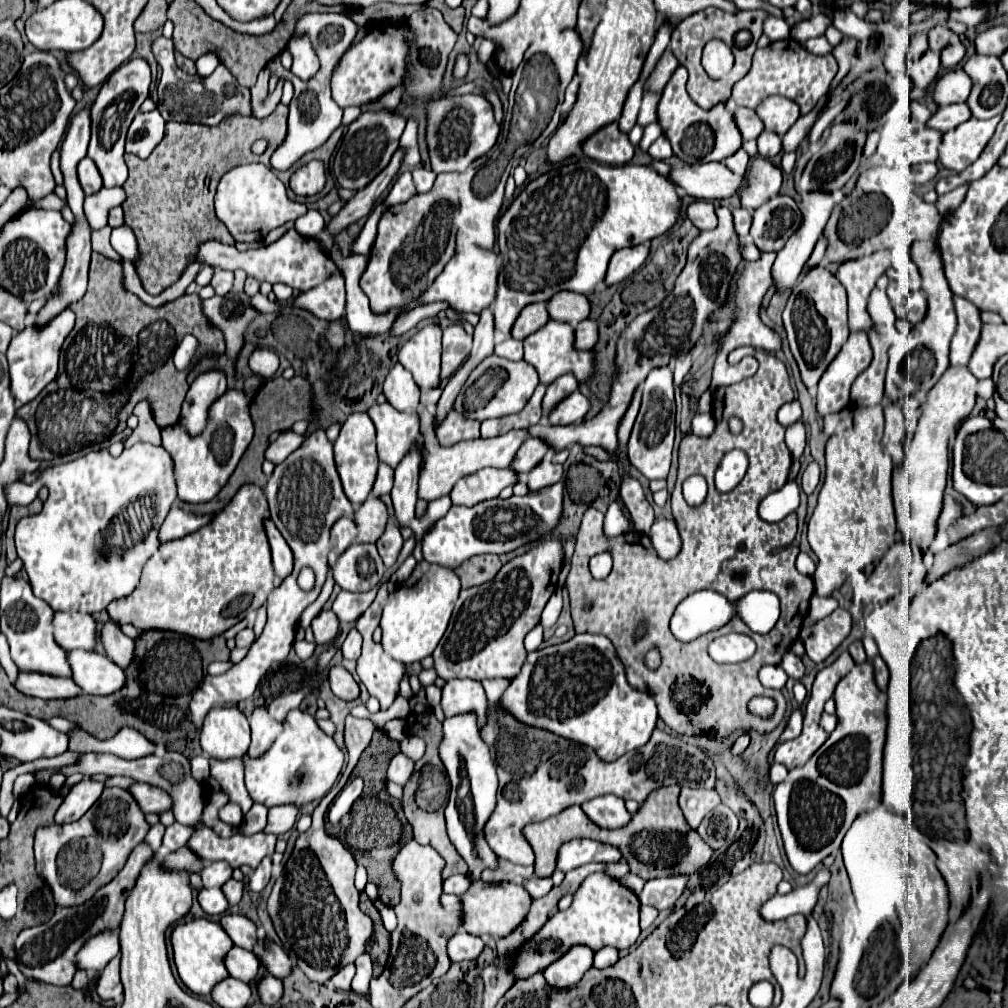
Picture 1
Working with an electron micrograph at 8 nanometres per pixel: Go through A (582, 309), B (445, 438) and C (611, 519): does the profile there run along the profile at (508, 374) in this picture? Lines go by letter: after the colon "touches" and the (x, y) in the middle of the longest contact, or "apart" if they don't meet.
A: apart
B: touches (464, 416)
C: apart

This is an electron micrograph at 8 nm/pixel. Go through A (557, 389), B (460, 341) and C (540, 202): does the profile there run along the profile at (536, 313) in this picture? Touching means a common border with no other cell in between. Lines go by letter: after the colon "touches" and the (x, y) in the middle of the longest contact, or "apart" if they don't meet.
A: apart
B: apart
C: touches (520, 312)

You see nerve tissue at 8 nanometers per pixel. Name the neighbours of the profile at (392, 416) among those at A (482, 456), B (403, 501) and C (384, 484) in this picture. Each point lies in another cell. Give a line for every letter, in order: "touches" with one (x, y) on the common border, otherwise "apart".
A: touches (419, 424)
B: touches (405, 455)
C: touches (387, 463)

